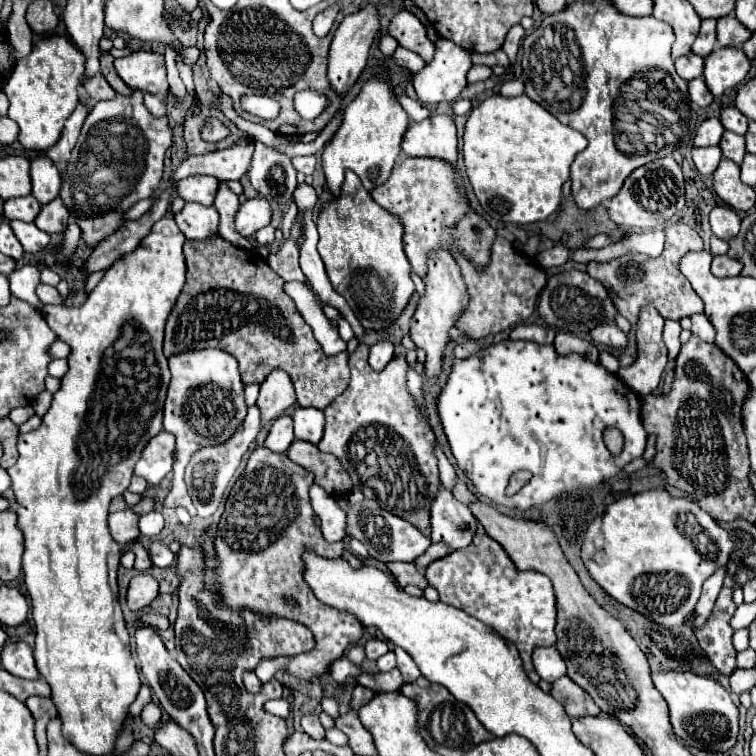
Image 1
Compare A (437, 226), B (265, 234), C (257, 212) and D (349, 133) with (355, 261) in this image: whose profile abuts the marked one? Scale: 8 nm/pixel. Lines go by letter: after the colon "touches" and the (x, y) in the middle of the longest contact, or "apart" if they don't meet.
A: touches (394, 216)
B: apart
C: apart
D: touches (358, 180)

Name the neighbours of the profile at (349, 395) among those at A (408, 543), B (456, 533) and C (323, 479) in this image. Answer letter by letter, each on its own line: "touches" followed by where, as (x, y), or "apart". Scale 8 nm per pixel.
A: touches (399, 517)
B: touches (430, 509)
C: touches (339, 461)

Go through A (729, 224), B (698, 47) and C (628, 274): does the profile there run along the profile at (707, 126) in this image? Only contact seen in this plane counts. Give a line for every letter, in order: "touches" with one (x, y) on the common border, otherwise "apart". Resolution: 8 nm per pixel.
A: apart
B: apart
C: apart

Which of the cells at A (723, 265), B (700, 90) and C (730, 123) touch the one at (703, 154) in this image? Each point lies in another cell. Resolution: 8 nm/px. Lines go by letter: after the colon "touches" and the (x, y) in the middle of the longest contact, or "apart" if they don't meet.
A: apart
B: apart
C: apart

